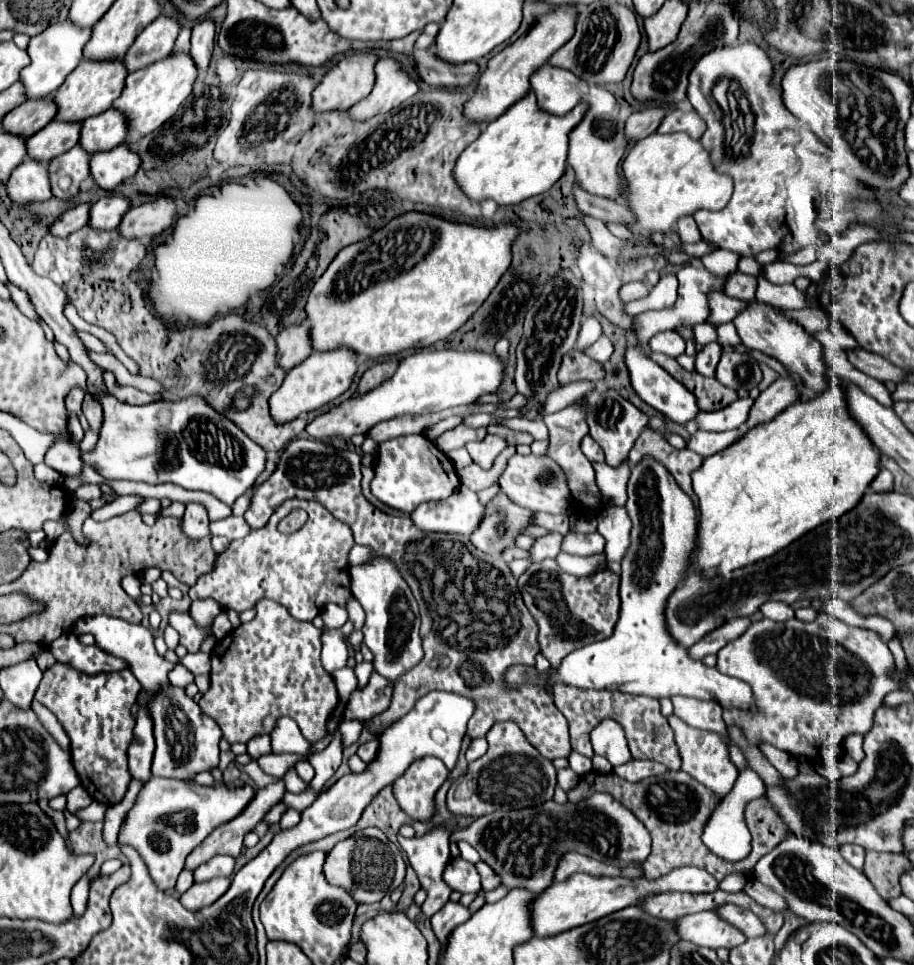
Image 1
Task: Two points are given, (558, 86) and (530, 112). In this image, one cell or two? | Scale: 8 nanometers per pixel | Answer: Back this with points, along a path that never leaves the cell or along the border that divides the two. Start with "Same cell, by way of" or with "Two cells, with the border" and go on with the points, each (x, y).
Two cells, with the border (531, 90), (536, 96), (538, 107), (555, 116), (567, 115), (578, 105), (585, 105), (585, 113), (582, 120), (569, 134), (567, 164)

